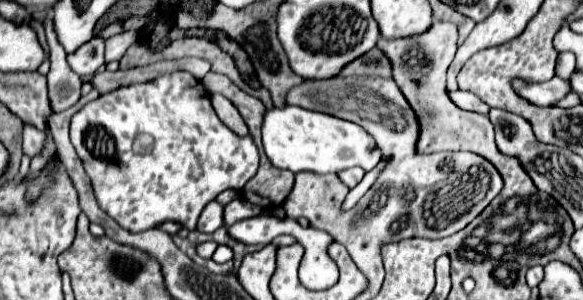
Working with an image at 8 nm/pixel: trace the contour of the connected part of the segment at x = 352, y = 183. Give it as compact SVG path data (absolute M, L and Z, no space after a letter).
M355 166L355 168L341 170L337 176L341 178L341 182L343 182L345 186L349 186L349 188L355 188L355 186L361 182L361 178L365 176L365 172L363 172L359 166Z

